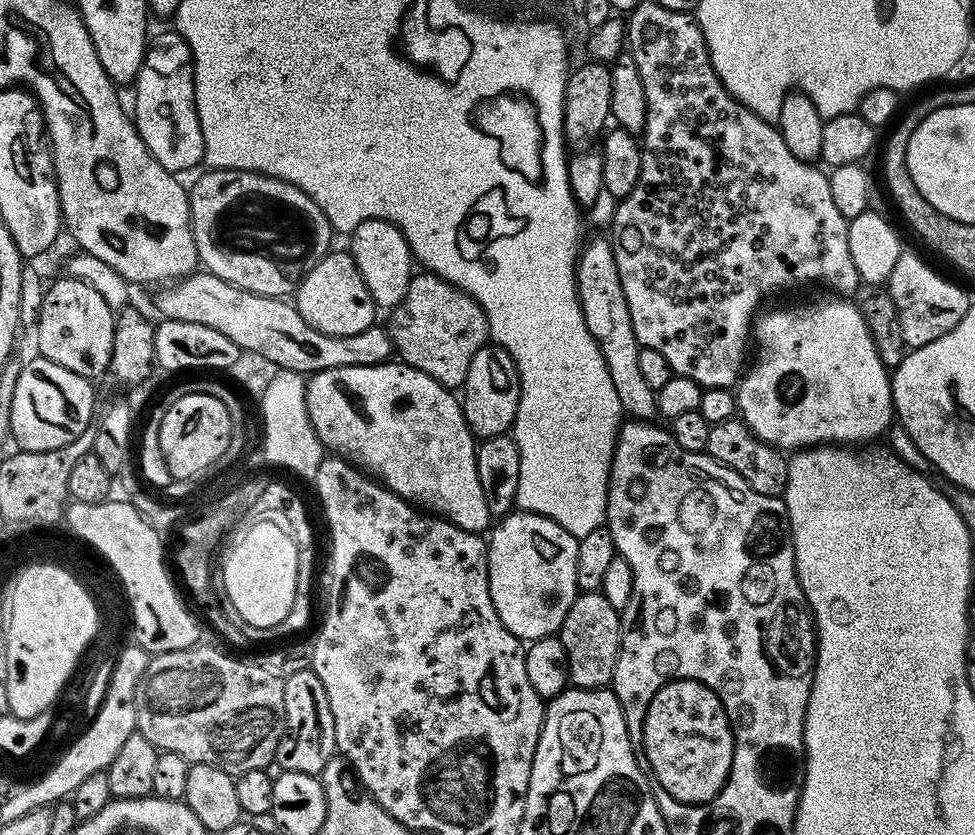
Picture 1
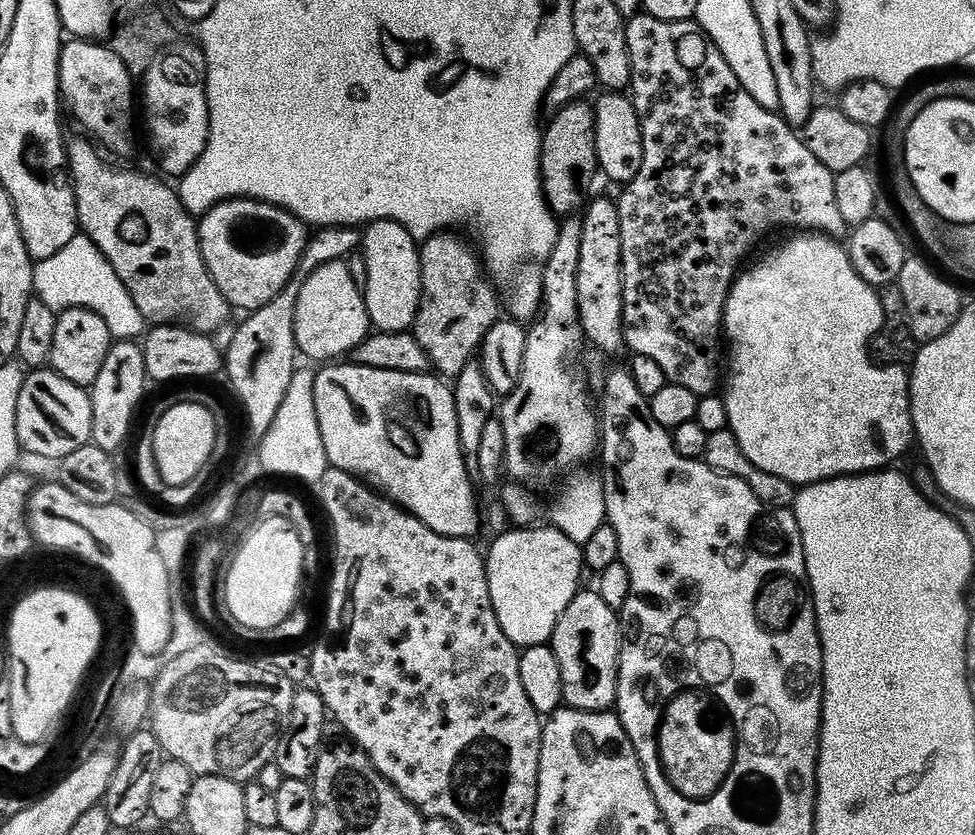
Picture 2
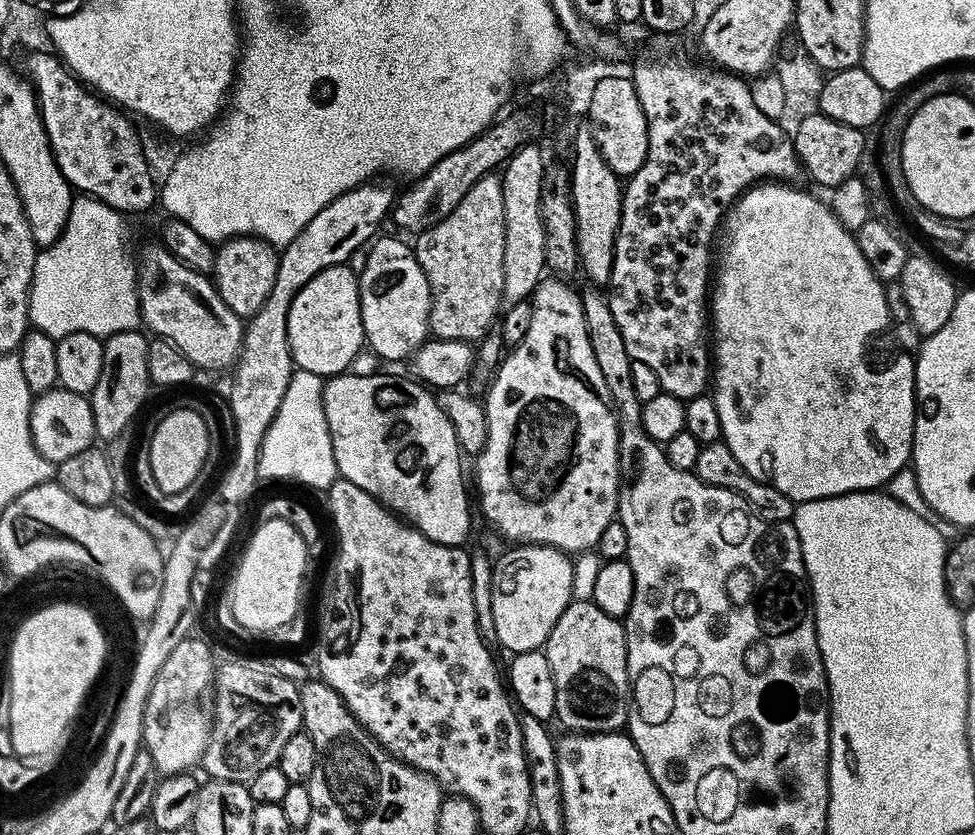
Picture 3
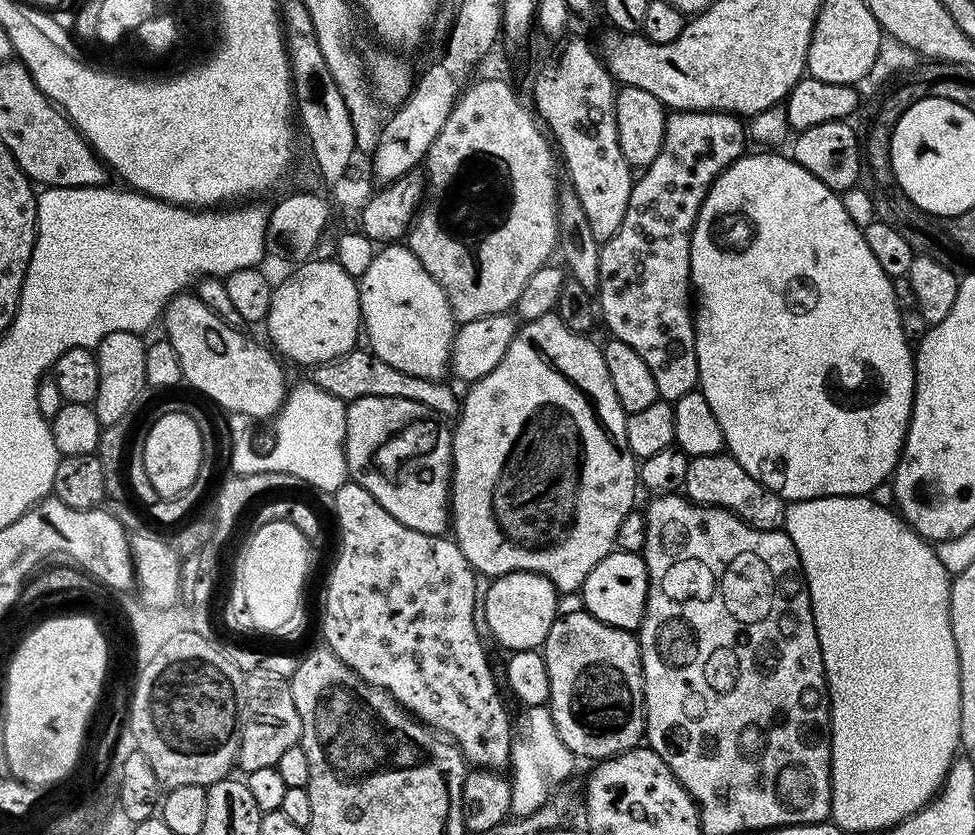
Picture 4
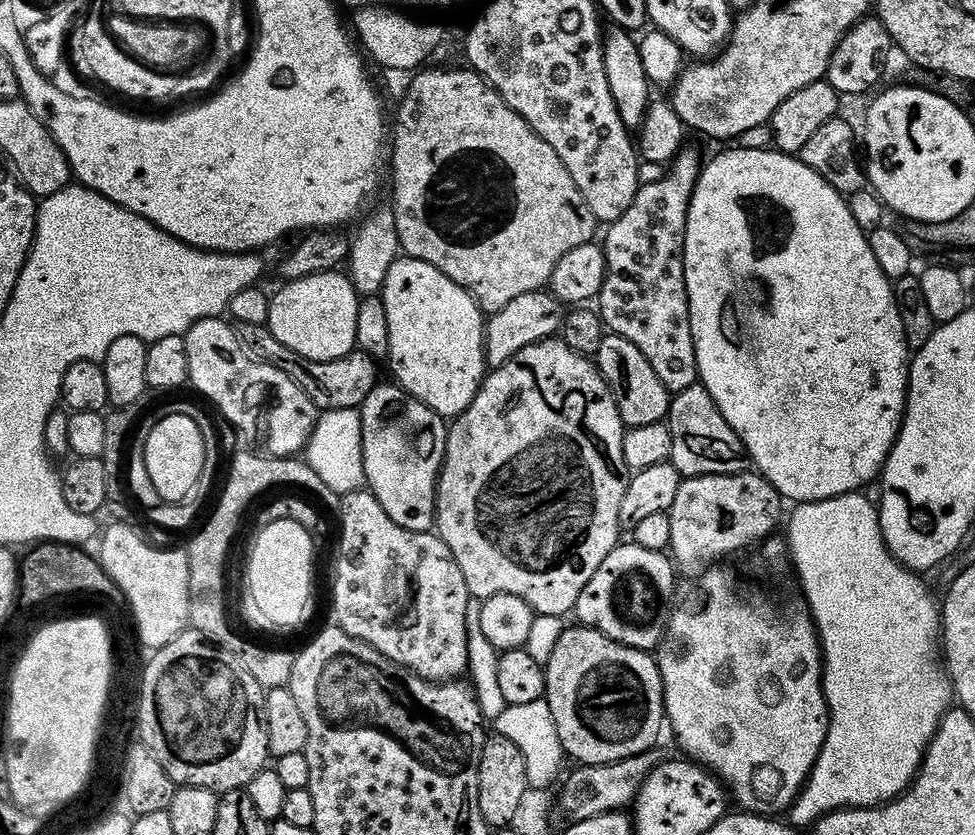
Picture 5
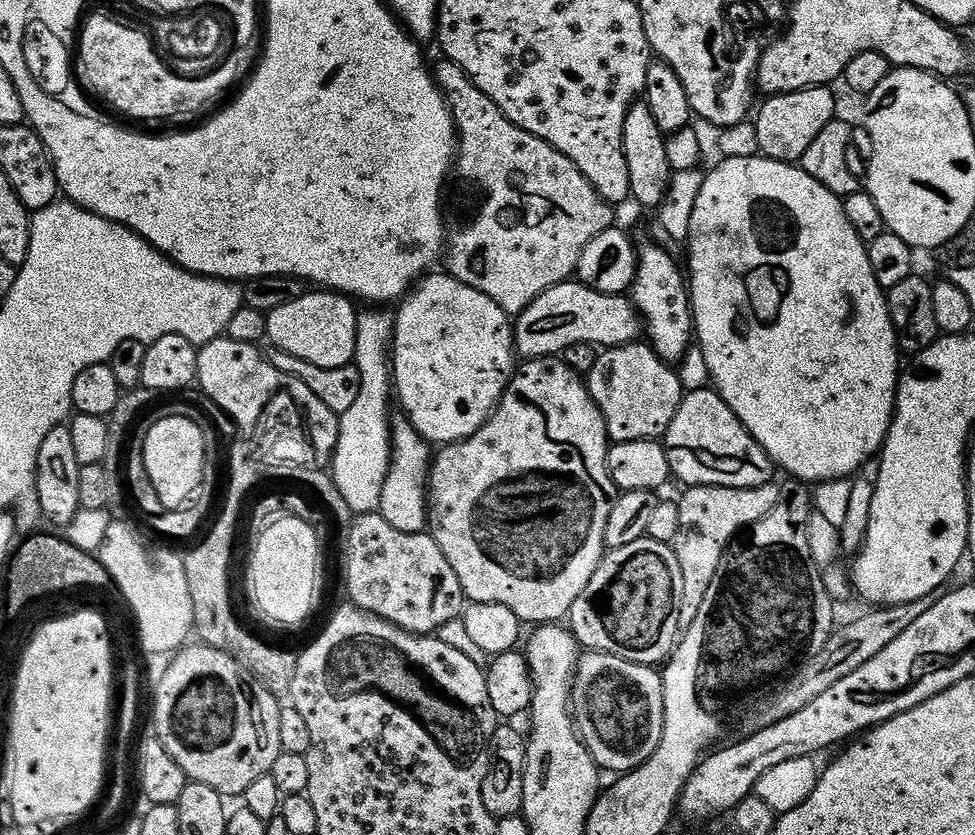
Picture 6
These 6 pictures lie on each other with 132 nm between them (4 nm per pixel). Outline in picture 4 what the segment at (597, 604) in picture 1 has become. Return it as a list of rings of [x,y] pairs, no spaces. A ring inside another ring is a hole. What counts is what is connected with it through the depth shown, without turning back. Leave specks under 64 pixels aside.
[[[579,610],[580,612],[568,612],[565,614],[557,615],[556,620],[550,626],[550,634],[546,634],[546,638],[544,639],[544,643],[542,645],[542,651],[544,653],[544,661],[546,662],[546,670],[550,674],[550,698],[548,699],[547,707],[552,711],[552,718],[554,722],[554,726],[557,727],[557,732],[559,738],[569,747],[569,750],[573,752],[576,758],[582,758],[585,756],[586,759],[592,760],[591,762],[599,762],[602,760],[609,760],[611,756],[621,756],[623,752],[630,752],[633,748],[637,747],[645,739],[644,734],[644,675],[642,674],[642,662],[640,661],[640,642],[639,639],[629,629],[627,628],[615,628],[614,626],[610,626],[606,622],[602,622],[598,618],[594,618],[591,614],[589,614],[586,610]]]

